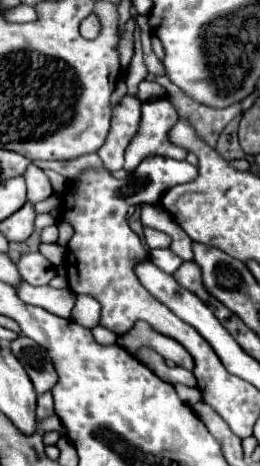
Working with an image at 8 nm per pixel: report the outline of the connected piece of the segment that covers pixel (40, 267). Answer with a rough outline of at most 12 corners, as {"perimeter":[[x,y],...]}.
{"perimeter":[[40,252],[24,254],[16,266],[22,280],[46,286],[56,268]]}

